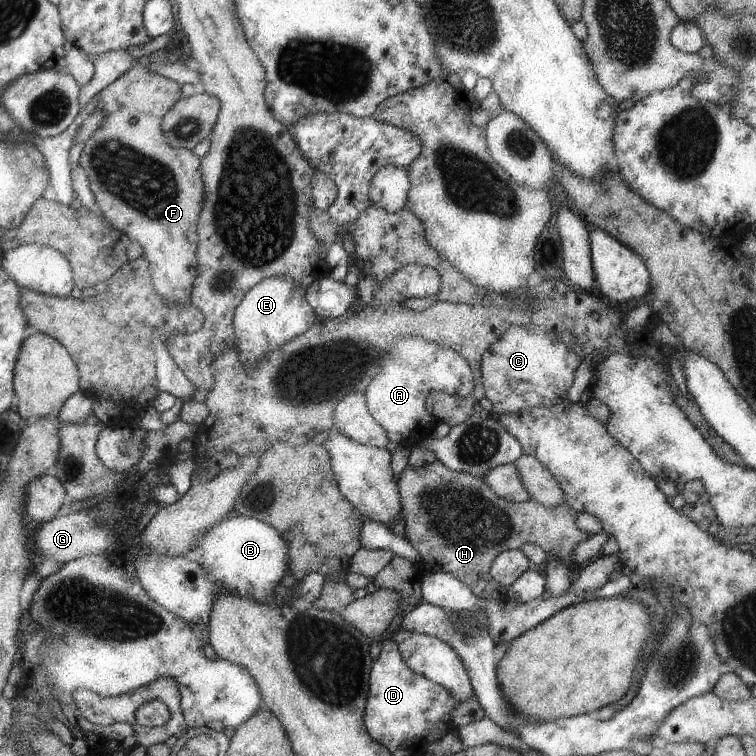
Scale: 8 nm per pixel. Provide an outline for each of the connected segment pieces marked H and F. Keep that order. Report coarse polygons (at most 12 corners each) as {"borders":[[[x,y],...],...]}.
{"borders":[[[437,460],[404,468],[407,540],[476,597],[525,542],[571,567],[588,537],[567,503],[498,497]],[[133,65],[78,158],[94,207],[190,303],[200,158],[161,124],[183,98]]]}

